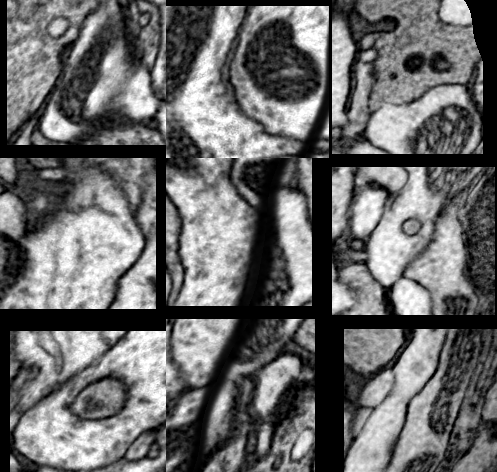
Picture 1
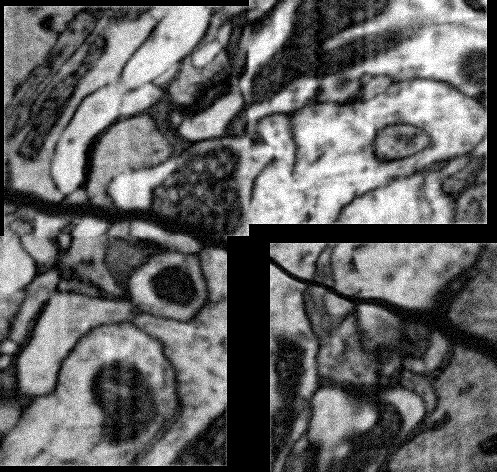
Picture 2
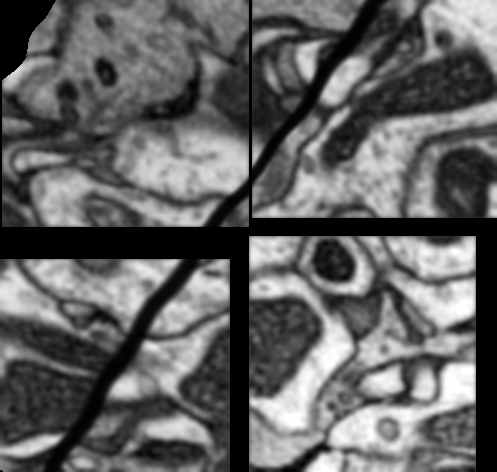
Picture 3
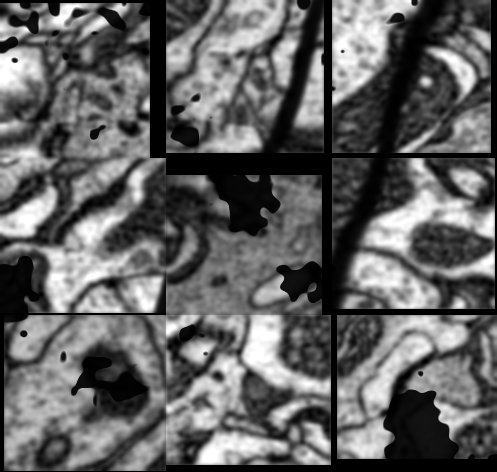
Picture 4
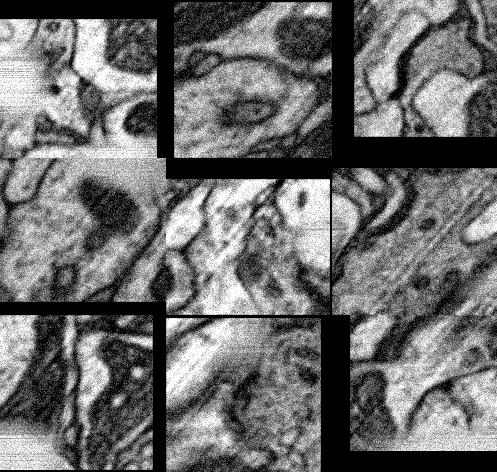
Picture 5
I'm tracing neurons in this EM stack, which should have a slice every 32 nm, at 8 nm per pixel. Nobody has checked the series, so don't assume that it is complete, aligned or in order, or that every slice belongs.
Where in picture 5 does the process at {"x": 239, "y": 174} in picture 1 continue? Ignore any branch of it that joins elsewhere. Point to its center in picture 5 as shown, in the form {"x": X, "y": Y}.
{"x": 150, "y": 124}

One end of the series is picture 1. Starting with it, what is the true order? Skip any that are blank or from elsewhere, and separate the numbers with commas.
1, 2, 3, 4, 5

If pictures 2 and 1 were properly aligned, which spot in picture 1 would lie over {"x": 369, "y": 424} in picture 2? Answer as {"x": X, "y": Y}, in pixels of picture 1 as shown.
{"x": 91, "y": 96}

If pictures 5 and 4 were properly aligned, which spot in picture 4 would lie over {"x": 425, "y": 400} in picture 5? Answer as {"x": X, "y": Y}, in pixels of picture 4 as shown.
{"x": 88, "y": 294}

